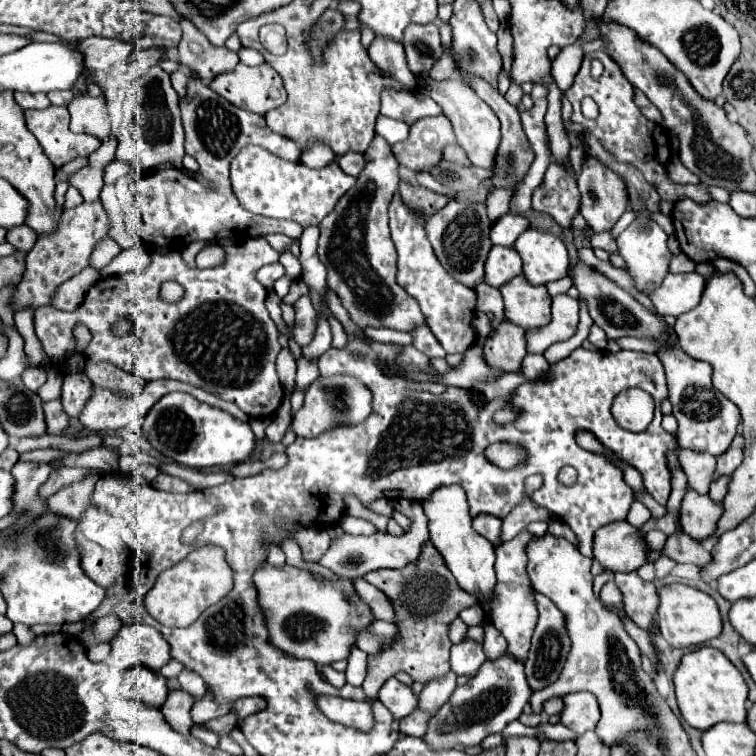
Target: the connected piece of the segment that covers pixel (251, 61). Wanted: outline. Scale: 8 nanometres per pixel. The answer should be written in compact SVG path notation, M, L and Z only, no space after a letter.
M242 47L242 49L238 51L238 55L240 55L240 61L246 63L246 65L262 65L262 63L264 63L264 57L262 57L256 49Z

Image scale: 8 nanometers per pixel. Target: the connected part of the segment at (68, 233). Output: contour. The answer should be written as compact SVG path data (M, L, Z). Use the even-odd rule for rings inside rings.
M100 201L82 203L74 209L66 209L60 219L60 231L56 231L56 235L38 237L34 249L26 255L26 269L12 299L14 309L18 307L36 309L40 305L50 305L50 297L54 295L56 287L88 267L88 257L94 245L102 237L108 237L108 227L110 227L110 221Z

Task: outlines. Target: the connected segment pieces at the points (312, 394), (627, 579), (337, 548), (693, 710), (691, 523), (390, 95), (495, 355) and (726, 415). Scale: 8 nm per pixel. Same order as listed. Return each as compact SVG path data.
M330 377L330 379L316 379L304 397L302 409L294 415L292 429L298 437L316 437L324 429L334 427L338 423L360 423L370 415L370 391L352 377Z
M616 573L614 583L622 593L622 603L628 617L638 627L648 631L660 603L654 583L646 583L638 575L626 575L626 573Z
M398 499L396 501L396 511L404 513L412 521L410 529L406 529L404 535L390 535L388 532L382 533L380 531L372 535L348 535L348 533L344 533L344 535L332 539L332 545L318 559L318 565L330 569L340 579L354 581L358 577L364 577L368 571L404 567L406 563L416 559L418 553L420 553L420 547L430 539L430 535L428 535L428 517L424 515L422 505L412 503L412 499Z
M700 647L682 657L674 675L676 699L686 723L694 729L706 731L716 723L746 723L746 697L748 685L740 671L732 667L726 655L720 655L714 647Z
M688 489L682 499L682 509L680 509L682 531L698 541L710 537L712 531L716 531L720 511L722 511L720 503L712 503L708 495L704 497Z
M386 89L386 91L382 91L380 115L392 117L392 119L400 119L400 121L406 121L406 123L412 125L420 117L444 115L444 113L436 105L436 101L430 99L428 95L422 95L418 91L414 91L414 93L400 91L398 93L398 91Z
M502 319L484 343L486 361L504 371L520 371L520 363L528 353L524 333L526 331L522 327Z
M682 349L658 351L658 359L664 365L672 415L678 421L678 429L674 433L678 447L710 453L714 457L728 451L740 425L740 413L736 411L734 403L720 395L720 391L716 391L716 387L712 385L712 365L692 359Z

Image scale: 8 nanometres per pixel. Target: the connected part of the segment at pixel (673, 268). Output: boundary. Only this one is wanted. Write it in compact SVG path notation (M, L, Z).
M684 253L674 255L670 261L670 273L689 273L695 269L695 263Z

